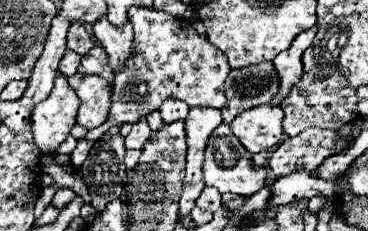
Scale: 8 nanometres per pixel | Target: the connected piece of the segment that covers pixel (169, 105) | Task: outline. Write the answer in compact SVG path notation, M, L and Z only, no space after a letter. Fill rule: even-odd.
M165 99L159 111L161 111L163 123L173 123L177 119L185 119L189 107L187 107L187 103L183 103L179 99Z

